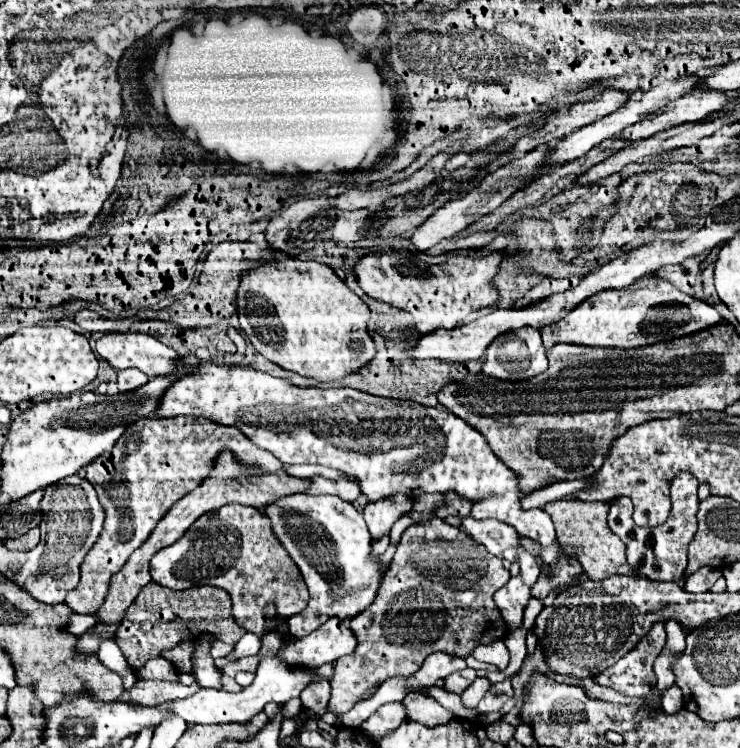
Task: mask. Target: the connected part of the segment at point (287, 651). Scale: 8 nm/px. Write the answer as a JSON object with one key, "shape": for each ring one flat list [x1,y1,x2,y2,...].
{"shape":[[330,618,304,638,284,640,278,656,284,658,286,664,318,668,350,654,354,646,356,638,352,630,340,618]]}

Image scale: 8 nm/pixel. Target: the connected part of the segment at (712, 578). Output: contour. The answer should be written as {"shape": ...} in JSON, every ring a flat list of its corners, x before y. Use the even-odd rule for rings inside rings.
{"shape":[[704,566,700,570,696,570,686,582,684,582,684,590,688,592,704,592,704,590,710,590,712,584,720,578,720,570,718,568,712,568,712,566]]}

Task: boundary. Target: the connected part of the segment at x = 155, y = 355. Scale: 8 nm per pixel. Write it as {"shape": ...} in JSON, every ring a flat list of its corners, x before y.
{"shape":[[108,332,96,340,96,352,116,370,138,368,148,378,172,372,172,362,180,360,172,348,150,334]]}

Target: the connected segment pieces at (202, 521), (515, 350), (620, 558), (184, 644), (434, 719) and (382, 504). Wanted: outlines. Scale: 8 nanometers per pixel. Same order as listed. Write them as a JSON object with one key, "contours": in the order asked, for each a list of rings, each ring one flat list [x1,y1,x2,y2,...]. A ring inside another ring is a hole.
{"contours":[[[226,504,200,516,176,544,152,556,150,574,154,582,172,590,192,586,224,588,232,598,236,624,260,638,268,632,268,620,264,616,268,602,274,602,276,618,280,620,298,614,308,604,308,588,300,570,284,554,280,542,276,542,270,522,260,510,242,504]],[[528,326,522,330,526,330,526,336,532,336,532,346,528,348,526,342,520,340,520,330,496,336,486,348,486,358,482,362,484,374,500,380,524,380,546,370,548,360,540,332]],[[580,500,550,502,542,508,544,512,548,512,552,516,560,544,576,548,572,552,578,556,578,560,590,580,604,580,612,574,634,574,626,562,624,544,616,538,616,534,612,534,612,530,608,530,606,508,608,508,608,504,601,501,580,502]],[[182,640,172,650,162,650,162,658,166,658,178,672,192,672,194,650,196,644,192,640]],[[410,694,402,700,406,708,406,718,412,722,420,722,428,728,434,728,438,724,446,724,454,718,452,712,442,708,432,696,426,694]],[[404,494,388,496,364,506,364,520,368,524,372,540,380,540,390,532,394,522,412,510,412,498]]]}

